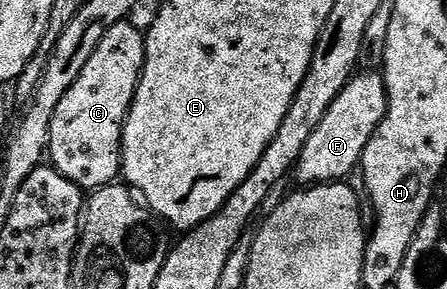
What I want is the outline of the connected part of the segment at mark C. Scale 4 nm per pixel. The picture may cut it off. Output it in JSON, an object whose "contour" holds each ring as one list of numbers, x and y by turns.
{"contour":[[124,22,113,26,97,42,93,58,69,86,65,98,57,102,51,123,49,164,77,187,84,190,103,188,120,179,123,167,123,123,131,109,145,62,147,41,142,31]]}

